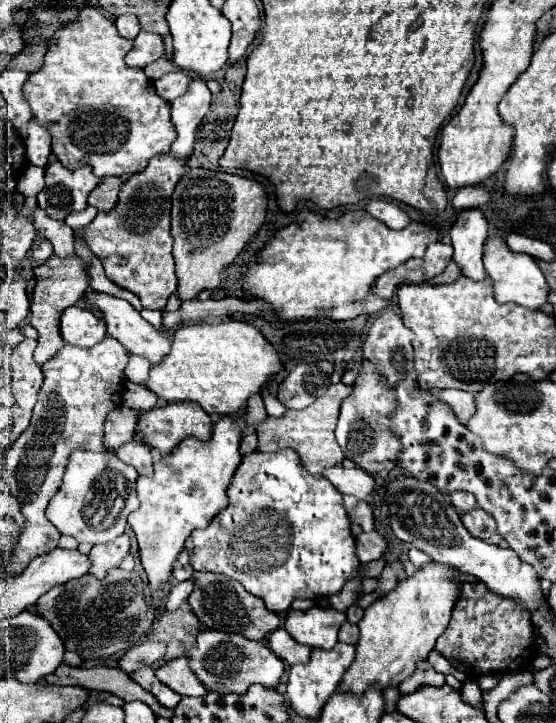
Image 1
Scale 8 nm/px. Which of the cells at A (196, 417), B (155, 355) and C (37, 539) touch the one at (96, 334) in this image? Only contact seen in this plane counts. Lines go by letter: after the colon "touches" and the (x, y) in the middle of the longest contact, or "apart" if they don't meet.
A: apart
B: touches (105, 325)
C: touches (86, 347)

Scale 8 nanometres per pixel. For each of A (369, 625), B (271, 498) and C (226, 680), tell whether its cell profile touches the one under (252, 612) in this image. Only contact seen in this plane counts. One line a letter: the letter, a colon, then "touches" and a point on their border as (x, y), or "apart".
A: apart
B: touches (242, 585)
C: touches (240, 635)

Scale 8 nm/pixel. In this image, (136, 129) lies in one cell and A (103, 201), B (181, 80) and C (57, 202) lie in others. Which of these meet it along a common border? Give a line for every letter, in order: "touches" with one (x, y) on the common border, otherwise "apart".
A: touches (110, 176)
B: touches (160, 95)
C: touches (79, 167)

